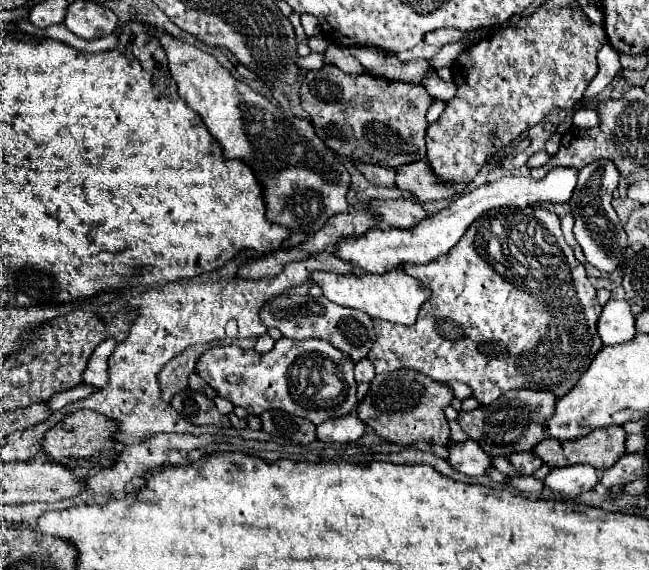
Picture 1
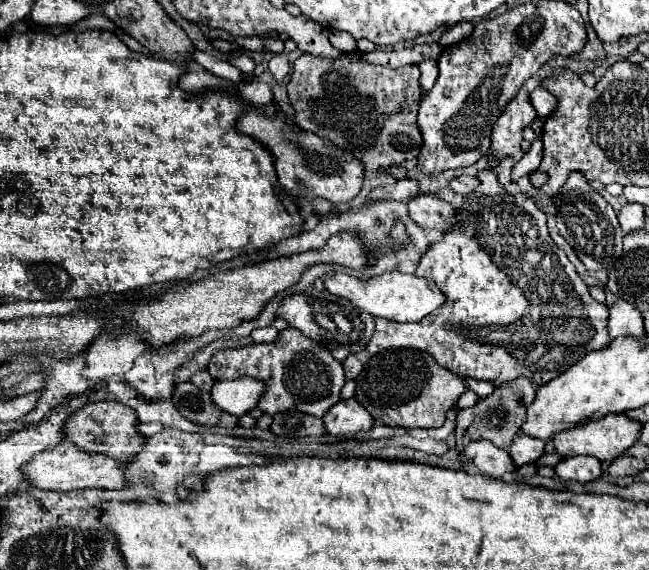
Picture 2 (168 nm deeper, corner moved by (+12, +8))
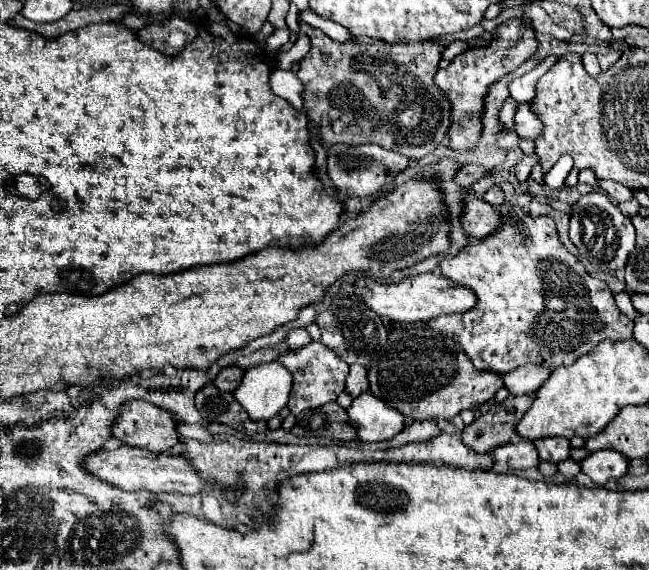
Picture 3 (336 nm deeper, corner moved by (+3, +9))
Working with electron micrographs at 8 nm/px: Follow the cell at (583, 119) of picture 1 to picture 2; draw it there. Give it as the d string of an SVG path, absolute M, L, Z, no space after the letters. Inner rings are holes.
M544 88L532 90L528 94L528 100L532 102L532 108L536 110L536 114L542 118L546 118L548 114L552 114L556 110L556 98L550 92L546 92Z

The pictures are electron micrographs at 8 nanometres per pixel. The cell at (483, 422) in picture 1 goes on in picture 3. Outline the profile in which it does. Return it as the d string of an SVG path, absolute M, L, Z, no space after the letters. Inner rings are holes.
M535 393L509 395L501 405L493 405L485 415L463 429L463 443L475 453L489 453L493 447L509 443L515 437L515 425L527 413Z

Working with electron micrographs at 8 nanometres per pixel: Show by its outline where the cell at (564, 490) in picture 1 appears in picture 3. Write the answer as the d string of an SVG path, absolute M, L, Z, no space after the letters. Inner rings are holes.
M609 449L595 451L587 455L581 463L581 471L593 479L595 485L605 485L611 477L623 477L627 473L627 459L625 455Z

